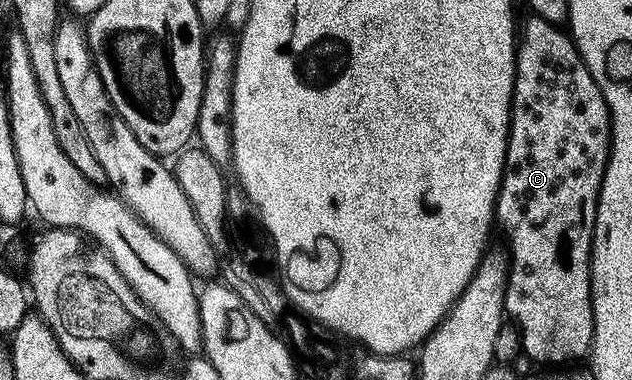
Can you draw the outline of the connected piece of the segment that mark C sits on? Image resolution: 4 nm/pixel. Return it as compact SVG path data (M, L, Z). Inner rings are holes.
M535 16L527 17L527 22L520 26L520 37L516 42L516 53L514 56L514 95L510 101L510 135L508 136L508 144L506 145L506 167L502 173L502 183L498 189L498 202L494 206L494 217L496 219L497 229L502 229L502 234L506 237L504 243L505 249L510 255L510 275L506 281L506 305L505 313L508 315L509 321L517 326L518 334L522 337L522 354L525 357L530 357L534 362L562 362L558 364L574 364L577 358L585 359L590 352L590 345L594 339L594 313L592 312L592 296L590 295L590 245L594 243L594 221L596 220L596 212L598 211L598 193L602 187L602 177L606 171L606 161L610 158L610 110L606 107L606 101L602 95L602 90L596 84L594 77L588 72L588 68L584 64L584 60L580 56L580 52L576 48L573 38L561 25L549 22L543 18Z

